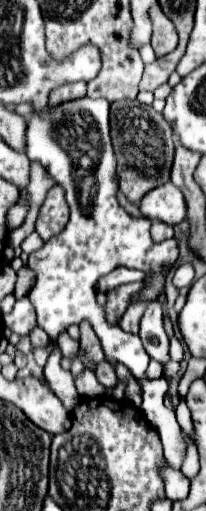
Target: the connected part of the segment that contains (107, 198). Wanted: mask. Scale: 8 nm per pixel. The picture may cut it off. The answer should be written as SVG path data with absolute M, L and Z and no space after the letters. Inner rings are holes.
M80 98L36 112L28 124L28 158L48 160L48 168L58 184L64 186L70 206L70 220L66 228L52 240L44 242L44 248L30 254L28 268L36 272L36 284L28 292L28 300L38 314L38 326L44 328L52 340L56 340L58 334L70 324L90 320L94 332L100 338L106 360L122 362L142 384L142 412L146 414L146 420L152 424L152 428L156 428L160 434L166 460L174 468L180 468L184 458L184 442L180 438L180 426L176 424L174 412L164 406L168 382L146 378L150 356L144 352L140 336L108 326L102 306L96 304L96 280L104 274L110 274L118 266L152 272L148 284L144 284L144 288L130 299L130 304L154 300L164 290L168 276L164 270L170 270L178 258L178 244L174 238L156 244L150 238L150 220L144 216L132 218L124 208L120 208L116 200L116 158L108 134L108 108L108 100Z

